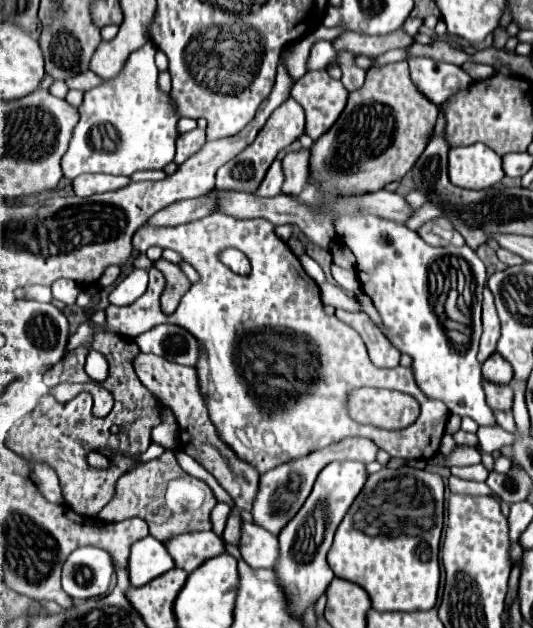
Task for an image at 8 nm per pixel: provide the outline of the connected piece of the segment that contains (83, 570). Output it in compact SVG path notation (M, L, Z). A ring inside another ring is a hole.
M80 547L62 565L62 589L72 599L90 599L108 593L114 567L104 549Z

